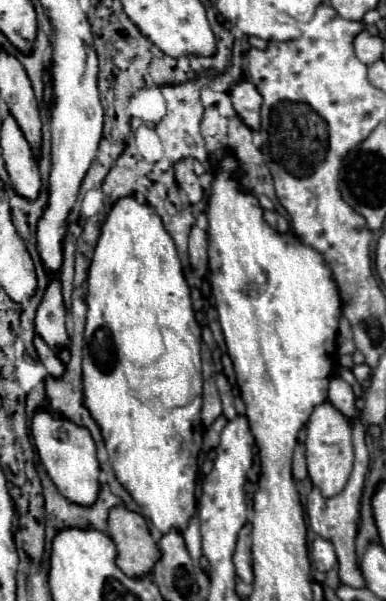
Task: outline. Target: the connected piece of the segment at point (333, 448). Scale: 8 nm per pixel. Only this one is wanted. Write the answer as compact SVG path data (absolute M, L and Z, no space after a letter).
M329 401L317 405L307 423L307 469L315 487L323 497L337 495L349 481L353 469L353 449L351 449L351 421L339 413Z

